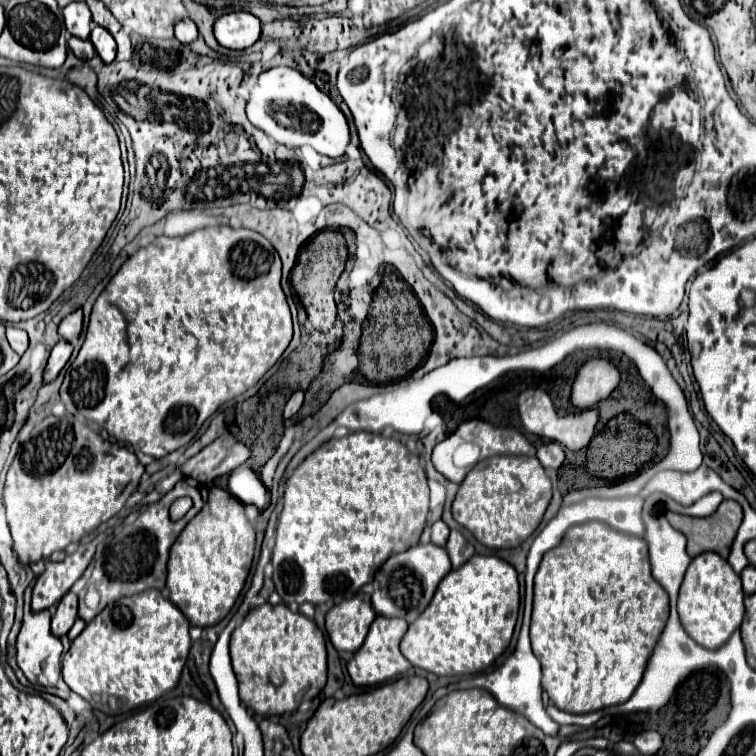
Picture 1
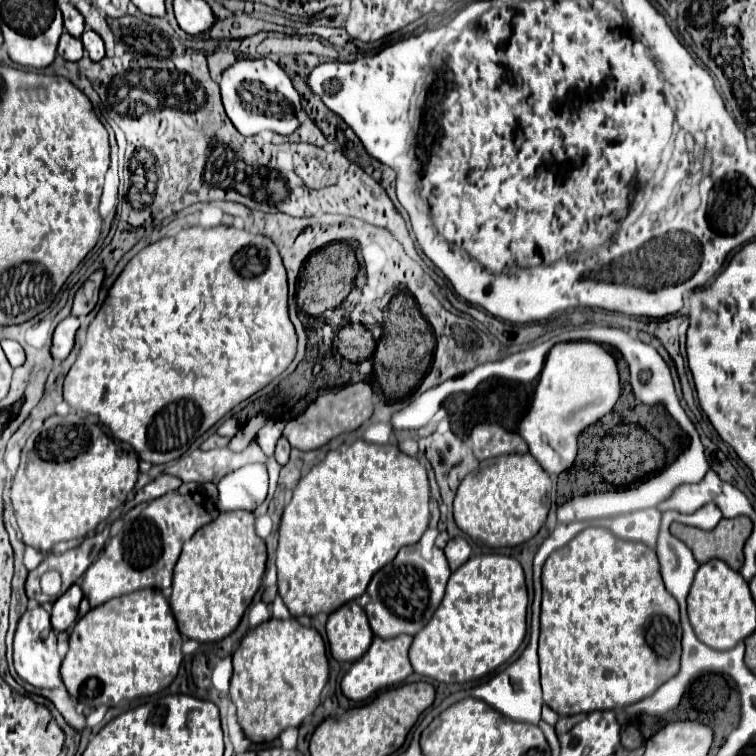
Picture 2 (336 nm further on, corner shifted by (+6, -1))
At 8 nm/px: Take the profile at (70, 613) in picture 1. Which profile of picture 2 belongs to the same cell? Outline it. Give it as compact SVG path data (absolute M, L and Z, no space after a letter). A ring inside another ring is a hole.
M73 584L63 596L59 596L53 602L53 610L51 610L51 626L53 630L59 634L63 630L69 628L71 622L77 620L77 610L79 610L79 602L81 602L83 594L81 588L77 584Z

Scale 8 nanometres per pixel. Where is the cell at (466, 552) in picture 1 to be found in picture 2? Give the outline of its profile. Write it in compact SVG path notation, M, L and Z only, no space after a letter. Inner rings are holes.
M455 536L455 538L451 538L451 540L447 542L447 546L445 546L445 556L447 556L447 560L449 560L449 568L451 568L451 570L457 570L461 564L465 564L465 562L469 560L469 556L471 556L471 546L467 544L465 538Z

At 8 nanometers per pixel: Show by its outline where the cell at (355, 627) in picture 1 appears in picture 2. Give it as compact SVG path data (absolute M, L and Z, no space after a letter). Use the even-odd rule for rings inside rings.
M347 602L327 620L327 640L331 648L331 656L339 662L355 662L359 660L369 644L373 632L369 628L367 616L357 602Z

